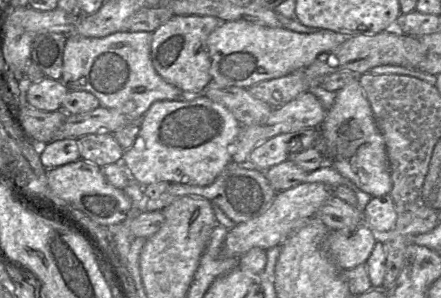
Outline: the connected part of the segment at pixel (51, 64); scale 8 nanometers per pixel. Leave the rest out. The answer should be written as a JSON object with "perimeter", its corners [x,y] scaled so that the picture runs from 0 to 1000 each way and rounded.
{"perimeter":[[[122,107],[75,114],[68,198],[102,258],[120,268],[138,265],[150,128],[150,117]]]}

